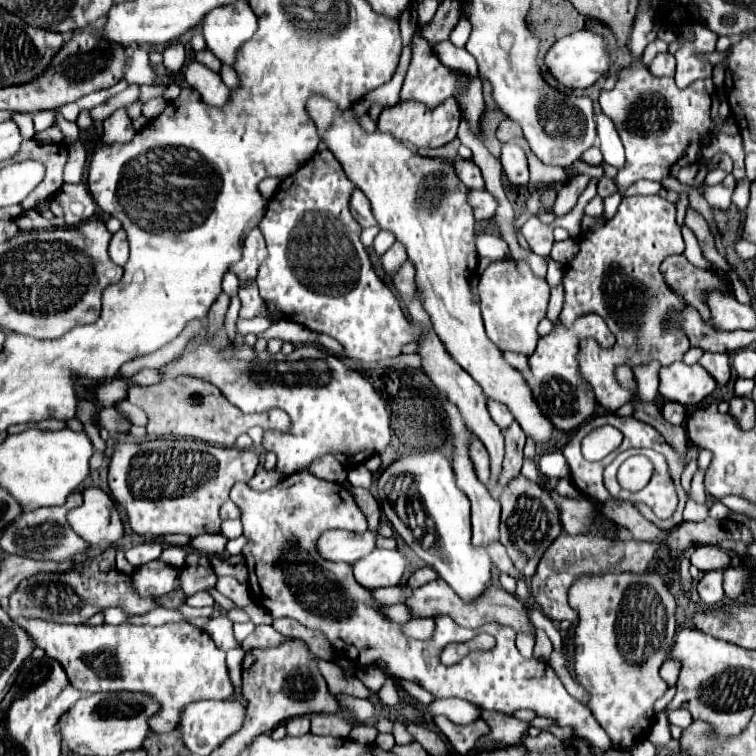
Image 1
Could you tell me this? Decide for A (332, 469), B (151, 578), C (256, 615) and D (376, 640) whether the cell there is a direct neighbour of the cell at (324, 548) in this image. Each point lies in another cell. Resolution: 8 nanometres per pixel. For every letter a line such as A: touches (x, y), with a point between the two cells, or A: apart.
A: apart
B: apart
C: apart
D: touches (332, 529)

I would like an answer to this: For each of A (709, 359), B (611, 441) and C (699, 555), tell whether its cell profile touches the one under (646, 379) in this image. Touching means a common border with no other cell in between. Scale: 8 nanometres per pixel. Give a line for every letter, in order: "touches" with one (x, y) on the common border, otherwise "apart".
A: apart
B: apart
C: apart

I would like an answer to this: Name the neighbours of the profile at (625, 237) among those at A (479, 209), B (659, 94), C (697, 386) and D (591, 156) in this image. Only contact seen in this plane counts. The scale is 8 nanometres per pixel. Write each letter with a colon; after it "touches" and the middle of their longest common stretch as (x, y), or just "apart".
A: apart
B: touches (639, 180)
C: touches (672, 363)
D: apart

